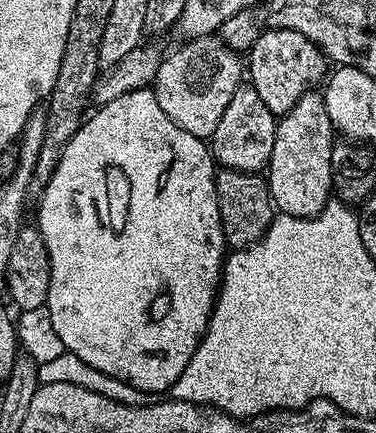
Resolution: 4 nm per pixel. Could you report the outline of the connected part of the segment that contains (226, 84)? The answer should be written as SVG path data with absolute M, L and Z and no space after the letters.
M202 35L200 39L188 39L180 44L160 58L153 90L173 125L207 141L221 122L233 93L244 82L245 67L239 64L240 56L215 35Z

